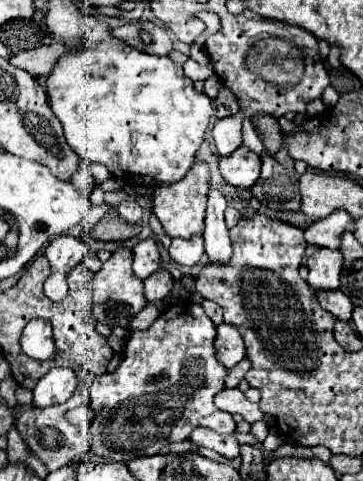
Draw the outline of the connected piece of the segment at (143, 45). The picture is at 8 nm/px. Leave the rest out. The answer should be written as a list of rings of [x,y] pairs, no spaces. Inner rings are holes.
[[[149,20],[119,26],[113,30],[113,36],[147,54],[165,56],[173,50],[173,42],[167,36],[167,32]]]

